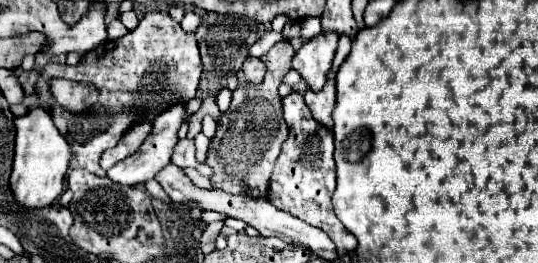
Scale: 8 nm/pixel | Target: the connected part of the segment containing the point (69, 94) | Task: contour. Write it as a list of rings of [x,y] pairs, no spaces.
[[[51,79],[49,89],[53,99],[71,113],[85,113],[89,105],[97,101],[93,85],[85,85],[69,79]]]

